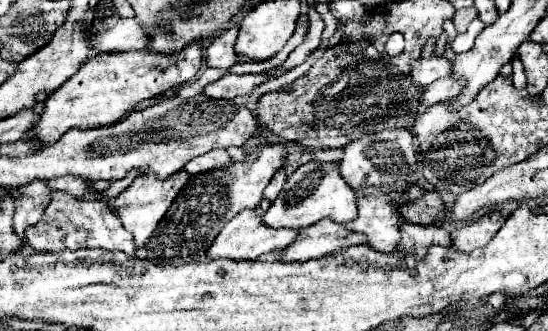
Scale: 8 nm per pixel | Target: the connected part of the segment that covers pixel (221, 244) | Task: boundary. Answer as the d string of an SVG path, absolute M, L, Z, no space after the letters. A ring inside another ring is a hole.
M242 210L238 216L234 216L222 232L214 238L210 248L206 250L208 258L232 258L232 260L258 260L262 254L276 252L290 242L294 242L298 230L288 228L270 228L262 222L262 216L256 210Z

